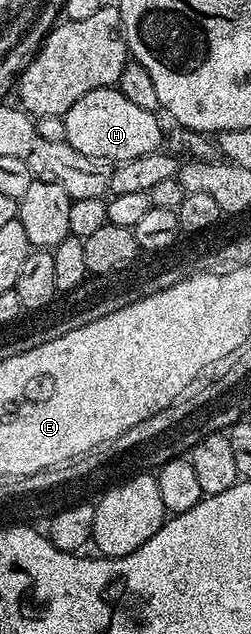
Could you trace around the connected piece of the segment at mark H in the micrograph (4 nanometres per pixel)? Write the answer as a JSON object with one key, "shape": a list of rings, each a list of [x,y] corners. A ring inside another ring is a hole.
{"shape":[[[116,87],[108,89],[93,89],[88,91],[64,115],[66,122],[66,142],[80,155],[88,155],[103,163],[121,163],[140,159],[140,155],[159,152],[164,145],[164,125],[158,122],[159,114],[155,111],[144,111],[144,107],[136,107],[129,99],[124,99],[124,95]]]}

